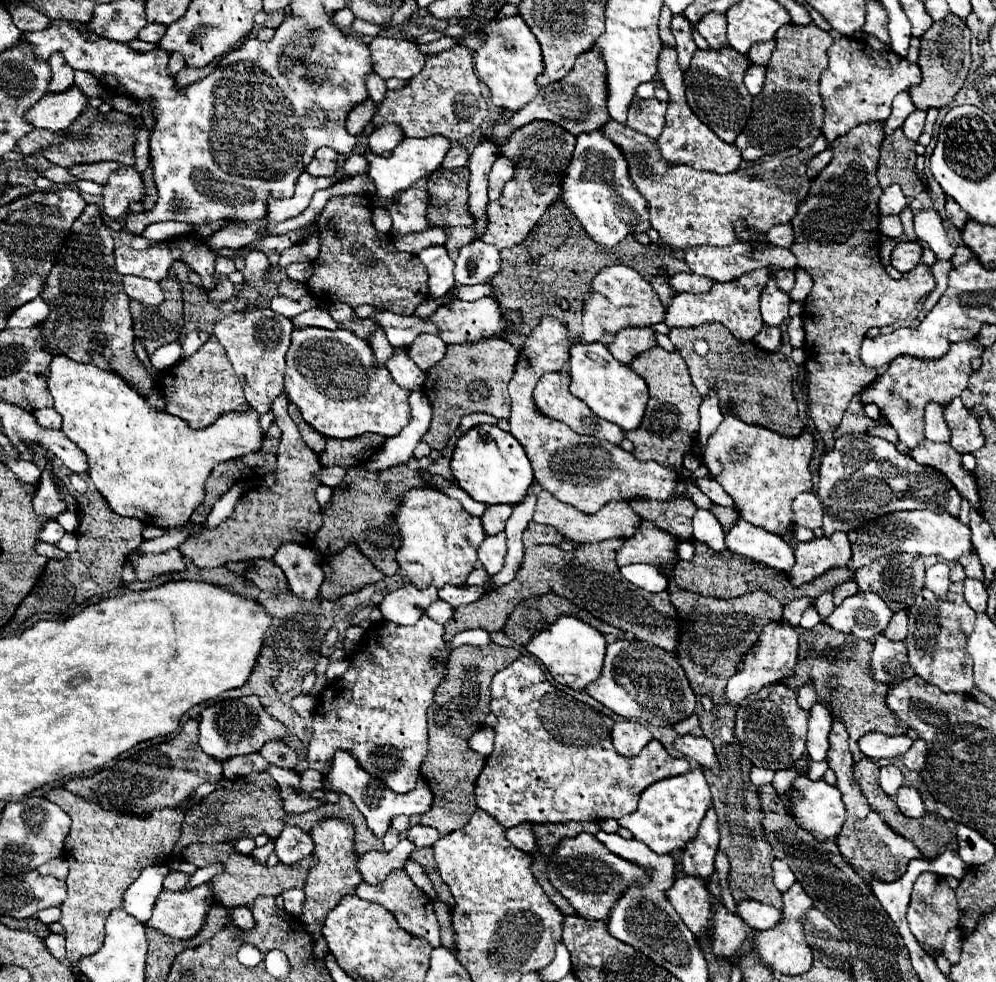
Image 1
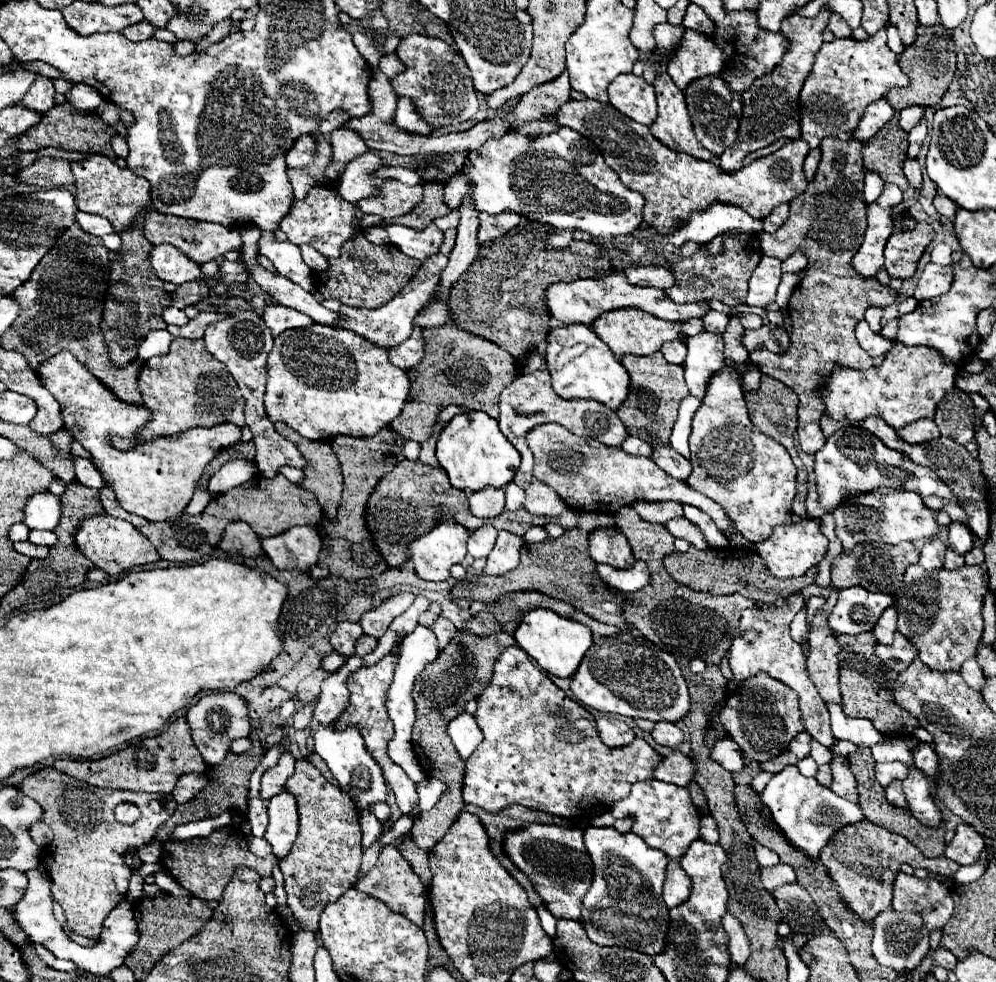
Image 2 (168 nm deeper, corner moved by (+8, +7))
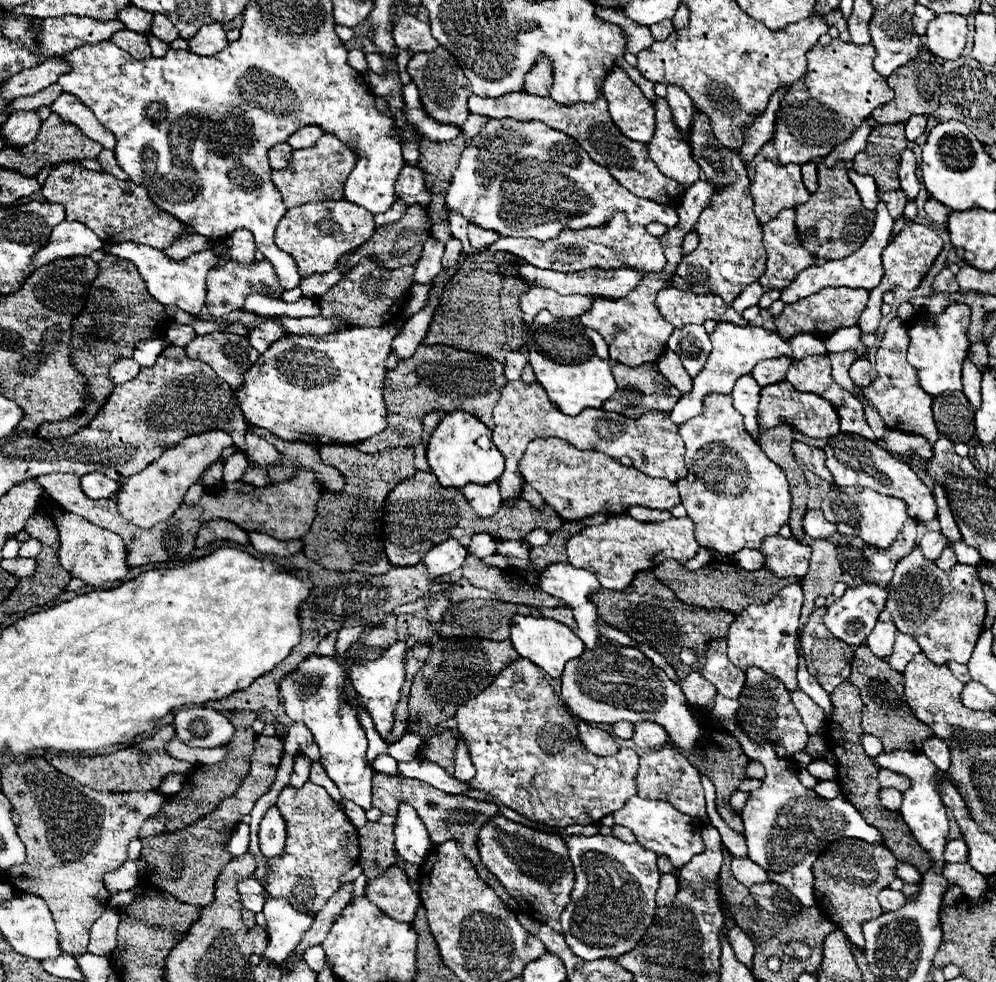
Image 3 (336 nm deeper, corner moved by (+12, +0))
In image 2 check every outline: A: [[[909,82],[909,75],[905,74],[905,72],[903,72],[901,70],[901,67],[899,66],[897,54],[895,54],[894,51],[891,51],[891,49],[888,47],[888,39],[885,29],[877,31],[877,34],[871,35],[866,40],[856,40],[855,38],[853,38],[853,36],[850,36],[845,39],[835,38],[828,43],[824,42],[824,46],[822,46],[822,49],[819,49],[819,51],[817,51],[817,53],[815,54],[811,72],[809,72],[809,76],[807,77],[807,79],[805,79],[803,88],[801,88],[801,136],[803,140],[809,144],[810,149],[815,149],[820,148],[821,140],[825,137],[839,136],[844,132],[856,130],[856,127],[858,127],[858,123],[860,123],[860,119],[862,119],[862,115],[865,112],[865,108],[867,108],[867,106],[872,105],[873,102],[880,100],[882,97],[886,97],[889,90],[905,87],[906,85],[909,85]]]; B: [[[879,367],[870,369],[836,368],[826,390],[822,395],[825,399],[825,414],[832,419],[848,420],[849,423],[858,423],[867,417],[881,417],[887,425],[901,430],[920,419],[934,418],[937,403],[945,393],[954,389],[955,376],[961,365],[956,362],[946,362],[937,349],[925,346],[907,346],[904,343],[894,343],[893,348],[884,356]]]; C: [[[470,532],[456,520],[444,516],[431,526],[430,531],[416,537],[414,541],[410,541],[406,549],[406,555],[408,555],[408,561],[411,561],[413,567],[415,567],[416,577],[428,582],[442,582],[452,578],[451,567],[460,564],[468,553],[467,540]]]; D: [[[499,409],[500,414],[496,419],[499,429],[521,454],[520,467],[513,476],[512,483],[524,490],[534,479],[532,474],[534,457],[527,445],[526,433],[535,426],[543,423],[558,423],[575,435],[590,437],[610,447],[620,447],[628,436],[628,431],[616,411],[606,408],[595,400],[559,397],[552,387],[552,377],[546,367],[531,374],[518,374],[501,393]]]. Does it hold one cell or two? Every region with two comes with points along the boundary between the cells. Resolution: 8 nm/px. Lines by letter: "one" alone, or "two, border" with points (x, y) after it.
A: one
B: one
C: one
D: one

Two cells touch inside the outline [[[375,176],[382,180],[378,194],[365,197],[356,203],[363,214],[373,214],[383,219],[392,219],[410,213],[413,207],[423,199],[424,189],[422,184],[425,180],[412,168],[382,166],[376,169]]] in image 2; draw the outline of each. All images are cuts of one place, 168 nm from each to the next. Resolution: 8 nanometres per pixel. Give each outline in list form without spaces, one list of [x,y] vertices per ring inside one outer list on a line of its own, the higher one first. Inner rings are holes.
[[[382,166],[381,168],[376,169],[375,176],[381,180],[384,180],[384,178],[396,179],[396,181],[400,181],[407,185],[418,185],[425,182],[425,180],[418,175],[414,169],[407,169],[406,167],[402,166]]]
[[[384,178],[377,195],[371,195],[356,204],[363,214],[378,215],[383,219],[403,216],[423,199],[422,184],[407,185],[396,179]]]

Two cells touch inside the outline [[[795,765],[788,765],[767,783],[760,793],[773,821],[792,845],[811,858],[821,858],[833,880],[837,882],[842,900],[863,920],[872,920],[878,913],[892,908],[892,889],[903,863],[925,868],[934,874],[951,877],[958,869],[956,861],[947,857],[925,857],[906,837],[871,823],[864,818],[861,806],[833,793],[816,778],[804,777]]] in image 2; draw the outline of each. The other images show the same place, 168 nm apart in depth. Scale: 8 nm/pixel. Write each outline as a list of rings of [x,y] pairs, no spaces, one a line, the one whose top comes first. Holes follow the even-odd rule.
[[[788,765],[767,783],[760,793],[764,806],[769,808],[773,821],[792,845],[811,858],[817,858],[831,836],[845,825],[864,819],[861,806],[851,803],[833,793],[830,787],[821,785],[816,778],[804,777],[795,765]]]
[[[866,818],[836,831],[818,856],[824,861],[833,880],[837,882],[842,900],[863,920],[872,920],[878,913],[892,908],[892,889],[903,863],[913,868],[925,868],[947,878],[959,869],[956,861],[951,861],[945,856],[925,857],[906,837],[891,833]]]

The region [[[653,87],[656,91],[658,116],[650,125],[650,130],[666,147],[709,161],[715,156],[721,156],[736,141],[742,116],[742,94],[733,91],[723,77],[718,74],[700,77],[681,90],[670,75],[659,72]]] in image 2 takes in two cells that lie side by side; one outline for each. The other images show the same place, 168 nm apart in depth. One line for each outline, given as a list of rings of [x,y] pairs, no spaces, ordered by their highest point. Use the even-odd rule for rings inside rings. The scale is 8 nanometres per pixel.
[[[659,72],[656,74],[653,87],[656,91],[658,116],[653,124],[650,125],[652,135],[654,135],[658,141],[661,141],[663,145],[670,147],[670,149],[673,149],[674,151],[680,151],[701,160],[709,161],[713,159],[716,155],[713,155],[708,149],[705,149],[694,133],[693,122],[688,114],[684,98],[684,90],[677,87],[673,79],[671,79],[671,76],[666,72]]]
[[[716,74],[689,82],[684,90],[684,98],[693,122],[694,133],[700,143],[716,157],[721,156],[737,139],[743,108],[742,94],[733,91],[729,83]]]

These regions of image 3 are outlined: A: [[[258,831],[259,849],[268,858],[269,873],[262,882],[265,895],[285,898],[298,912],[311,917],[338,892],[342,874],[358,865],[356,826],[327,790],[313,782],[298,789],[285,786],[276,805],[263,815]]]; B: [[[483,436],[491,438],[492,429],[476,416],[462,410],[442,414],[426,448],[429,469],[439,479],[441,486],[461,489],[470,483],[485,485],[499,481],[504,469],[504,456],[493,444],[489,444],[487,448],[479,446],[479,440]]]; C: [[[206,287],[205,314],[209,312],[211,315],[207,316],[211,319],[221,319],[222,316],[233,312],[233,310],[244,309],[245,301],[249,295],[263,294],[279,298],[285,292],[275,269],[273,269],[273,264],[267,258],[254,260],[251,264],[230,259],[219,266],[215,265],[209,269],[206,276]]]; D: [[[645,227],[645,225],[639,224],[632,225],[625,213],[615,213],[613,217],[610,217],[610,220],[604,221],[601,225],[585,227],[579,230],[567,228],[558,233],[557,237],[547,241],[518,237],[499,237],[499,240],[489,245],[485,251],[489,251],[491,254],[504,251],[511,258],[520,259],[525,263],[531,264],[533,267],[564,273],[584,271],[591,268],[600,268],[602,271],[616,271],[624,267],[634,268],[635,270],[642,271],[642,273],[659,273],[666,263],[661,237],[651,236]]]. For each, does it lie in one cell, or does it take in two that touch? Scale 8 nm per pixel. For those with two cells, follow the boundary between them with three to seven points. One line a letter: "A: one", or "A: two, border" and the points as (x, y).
A: two, border (276, 805), (275, 807), (284, 821), (286, 836), (282, 851), (268, 858)
B: one
C: one
D: one

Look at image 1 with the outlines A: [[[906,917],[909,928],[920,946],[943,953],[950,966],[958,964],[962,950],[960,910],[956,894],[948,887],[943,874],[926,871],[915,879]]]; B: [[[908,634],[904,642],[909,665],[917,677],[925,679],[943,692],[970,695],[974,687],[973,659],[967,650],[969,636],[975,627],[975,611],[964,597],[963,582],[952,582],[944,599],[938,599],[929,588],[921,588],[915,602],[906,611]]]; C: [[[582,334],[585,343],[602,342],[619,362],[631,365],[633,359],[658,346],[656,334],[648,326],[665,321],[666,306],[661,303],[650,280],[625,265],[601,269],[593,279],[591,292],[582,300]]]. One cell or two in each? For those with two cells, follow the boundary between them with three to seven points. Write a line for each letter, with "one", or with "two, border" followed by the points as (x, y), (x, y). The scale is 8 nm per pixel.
A: two, border (958, 927), (953, 927), (945, 935), (940, 951)
B: one
C: two, border (647, 327), (627, 326), (622, 328), (608, 345)

